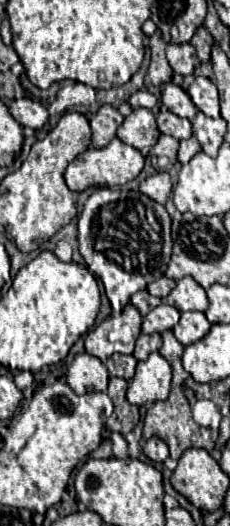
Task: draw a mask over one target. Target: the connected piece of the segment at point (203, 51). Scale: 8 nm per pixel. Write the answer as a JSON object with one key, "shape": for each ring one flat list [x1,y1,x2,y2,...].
{"shape":[[200,26,196,30,196,34,192,36,190,44,196,48,196,54,200,58,200,62,210,62,210,48,214,44,214,38,210,36,210,32,206,30,206,26]]}

